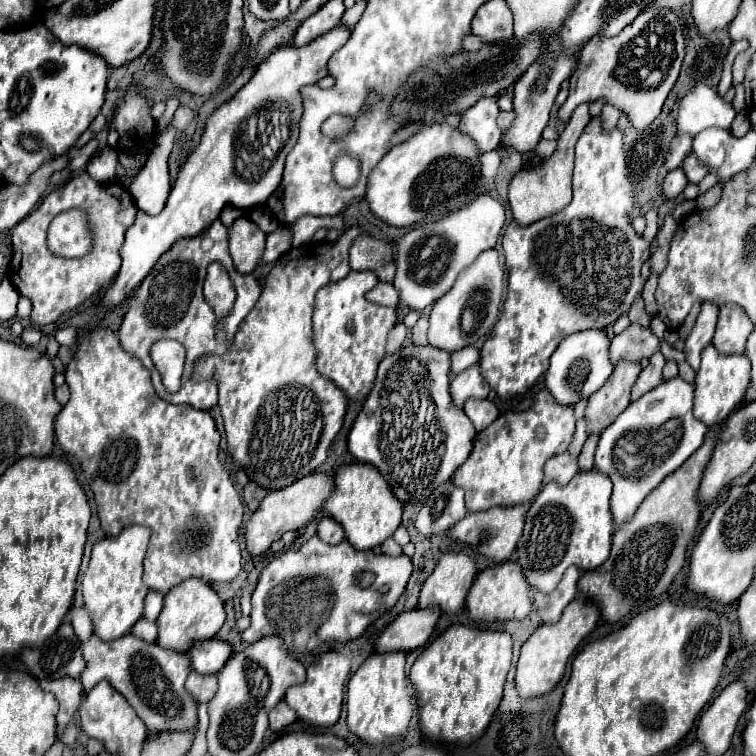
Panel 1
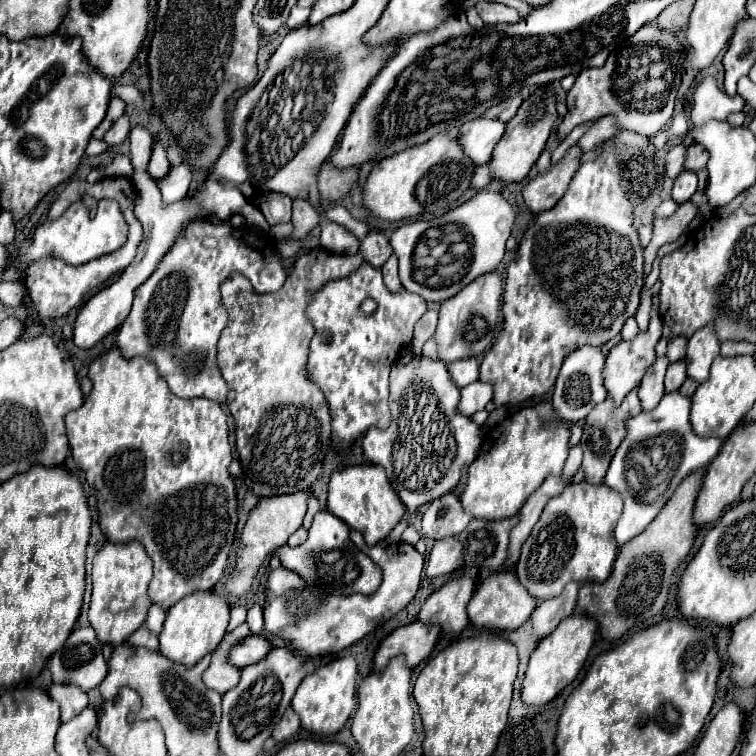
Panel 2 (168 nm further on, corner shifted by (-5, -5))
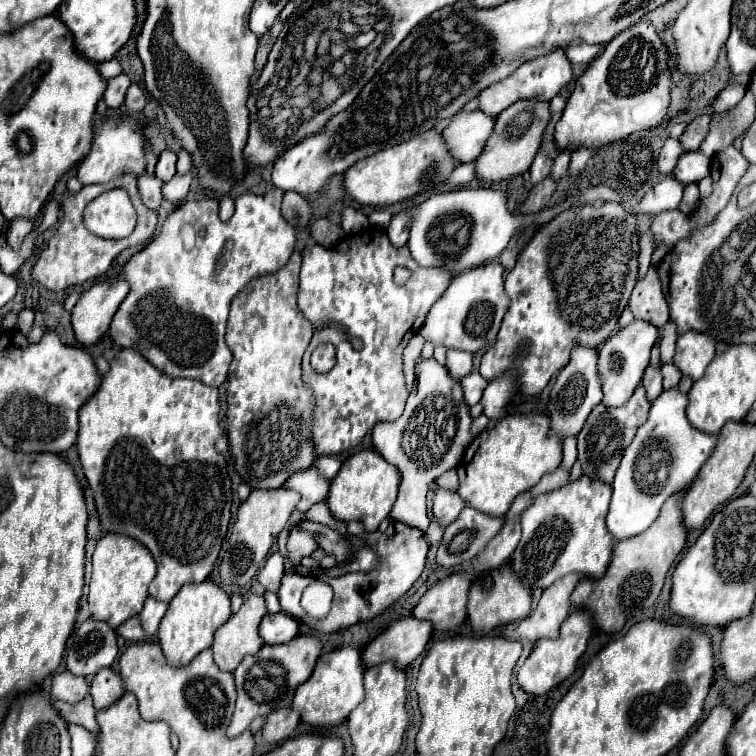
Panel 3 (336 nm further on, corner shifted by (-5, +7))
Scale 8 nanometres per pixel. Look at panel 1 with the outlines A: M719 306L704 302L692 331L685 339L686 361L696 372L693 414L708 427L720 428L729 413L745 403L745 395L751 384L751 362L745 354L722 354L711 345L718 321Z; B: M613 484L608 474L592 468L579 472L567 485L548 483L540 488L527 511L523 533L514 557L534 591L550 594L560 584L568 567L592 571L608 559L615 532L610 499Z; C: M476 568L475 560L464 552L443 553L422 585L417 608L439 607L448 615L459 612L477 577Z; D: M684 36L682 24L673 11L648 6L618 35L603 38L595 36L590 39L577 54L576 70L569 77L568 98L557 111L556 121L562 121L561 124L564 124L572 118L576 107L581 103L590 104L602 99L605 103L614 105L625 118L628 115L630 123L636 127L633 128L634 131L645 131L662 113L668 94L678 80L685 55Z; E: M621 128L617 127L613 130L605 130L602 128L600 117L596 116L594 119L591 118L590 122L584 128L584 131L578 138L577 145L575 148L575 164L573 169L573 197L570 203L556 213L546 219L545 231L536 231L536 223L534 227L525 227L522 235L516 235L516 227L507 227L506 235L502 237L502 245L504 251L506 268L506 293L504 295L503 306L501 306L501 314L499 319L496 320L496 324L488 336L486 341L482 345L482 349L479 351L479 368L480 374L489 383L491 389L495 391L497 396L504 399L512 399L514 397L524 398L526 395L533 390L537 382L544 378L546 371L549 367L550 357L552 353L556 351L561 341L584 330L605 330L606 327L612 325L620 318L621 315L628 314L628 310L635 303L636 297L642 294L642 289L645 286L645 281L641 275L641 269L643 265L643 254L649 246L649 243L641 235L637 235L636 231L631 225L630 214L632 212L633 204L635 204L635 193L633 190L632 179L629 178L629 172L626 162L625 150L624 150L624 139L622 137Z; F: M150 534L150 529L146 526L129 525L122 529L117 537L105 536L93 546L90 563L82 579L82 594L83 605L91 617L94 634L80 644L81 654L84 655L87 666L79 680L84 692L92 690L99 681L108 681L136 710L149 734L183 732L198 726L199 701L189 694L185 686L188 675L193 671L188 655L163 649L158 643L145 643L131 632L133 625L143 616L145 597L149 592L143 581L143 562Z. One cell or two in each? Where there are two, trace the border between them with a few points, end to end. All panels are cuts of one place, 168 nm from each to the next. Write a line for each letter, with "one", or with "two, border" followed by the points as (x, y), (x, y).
A: two, border (710, 345), (708, 344), (701, 351), (700, 364), (696, 372)
B: one
C: one
D: one
E: one
F: two, border (130, 632), (111, 640), (104, 640), (94, 634)

